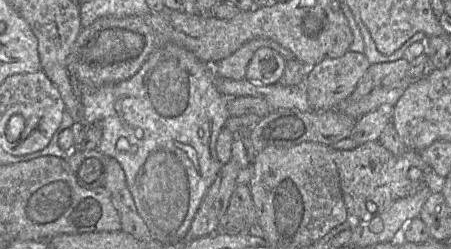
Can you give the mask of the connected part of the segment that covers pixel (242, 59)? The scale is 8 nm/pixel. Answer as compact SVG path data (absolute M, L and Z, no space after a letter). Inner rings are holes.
M256 38L242 45L235 53L229 57L213 64L213 70L217 77L229 78L232 80L246 79L247 66L253 54L260 48L268 47L278 52L286 61L295 59L294 54L282 47L277 42L266 39Z

